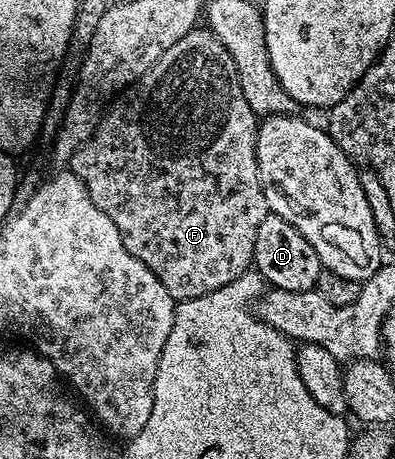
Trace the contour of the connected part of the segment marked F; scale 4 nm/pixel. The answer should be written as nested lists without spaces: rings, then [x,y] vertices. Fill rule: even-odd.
[[[196,25],[177,45],[169,45],[165,53],[135,83],[126,88],[104,110],[95,132],[71,154],[69,170],[85,185],[89,197],[93,197],[93,205],[117,225],[117,233],[121,233],[121,241],[137,261],[141,261],[165,285],[165,289],[176,301],[205,297],[205,293],[213,293],[221,289],[221,285],[229,285],[237,277],[241,277],[252,266],[255,257],[257,229],[261,229],[261,221],[269,214],[265,193],[261,189],[259,170],[257,169],[257,153],[255,152],[255,132],[257,116],[254,109],[245,101],[245,93],[241,93],[241,85],[237,81],[235,62],[217,41],[217,37],[206,26]]]

